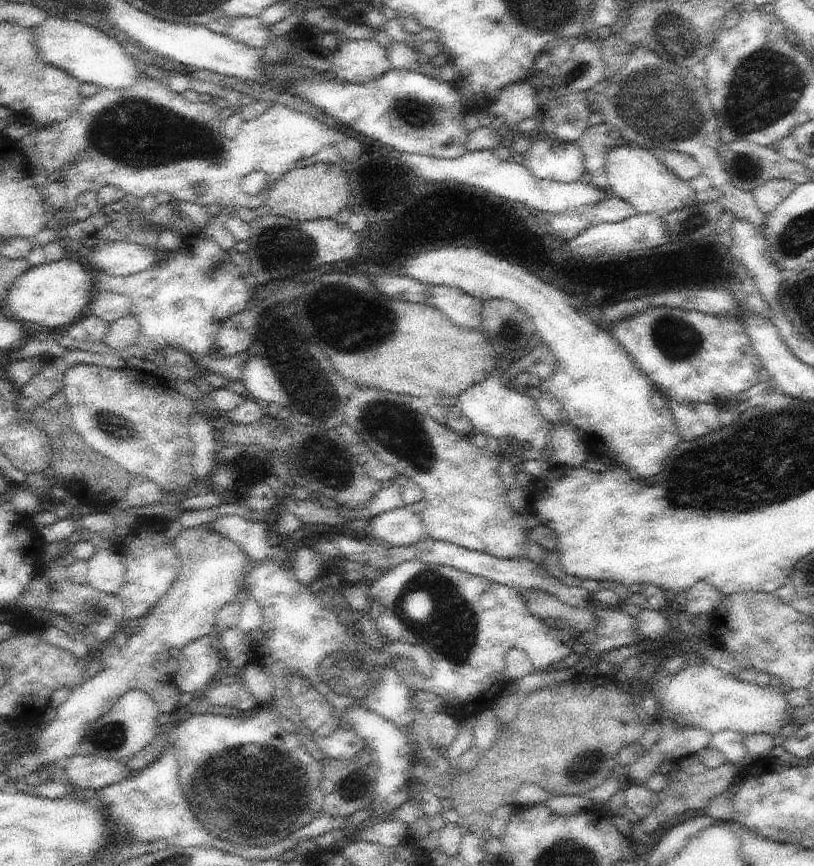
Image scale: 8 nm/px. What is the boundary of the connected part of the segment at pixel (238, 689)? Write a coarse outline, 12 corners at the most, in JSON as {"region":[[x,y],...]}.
{"region":[[243,680],[216,683],[206,692],[211,705],[242,711],[258,706]]}

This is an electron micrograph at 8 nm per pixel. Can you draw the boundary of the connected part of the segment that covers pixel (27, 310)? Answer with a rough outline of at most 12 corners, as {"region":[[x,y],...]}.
{"region":[[70,257],[31,266],[4,304],[52,330],[89,313],[89,266]]}

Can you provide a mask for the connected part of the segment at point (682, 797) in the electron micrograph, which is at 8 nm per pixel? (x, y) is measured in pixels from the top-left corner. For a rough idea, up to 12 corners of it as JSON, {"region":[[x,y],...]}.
{"region":[[674,761],[642,821],[654,834],[684,812],[704,810],[735,782],[739,764]]}

